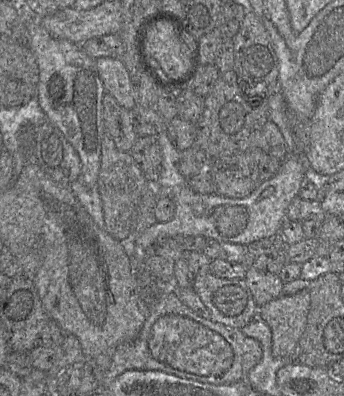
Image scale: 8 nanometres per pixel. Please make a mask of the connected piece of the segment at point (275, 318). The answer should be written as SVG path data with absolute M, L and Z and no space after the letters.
M307 289L289 296L281 295L258 308L258 313L271 329L271 353L274 357L291 357L305 330L309 308L310 293Z

